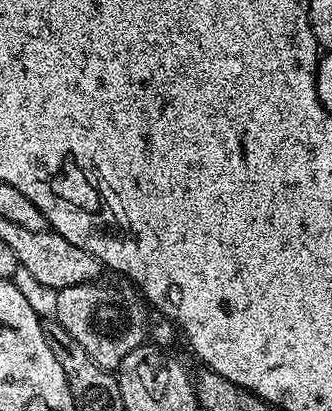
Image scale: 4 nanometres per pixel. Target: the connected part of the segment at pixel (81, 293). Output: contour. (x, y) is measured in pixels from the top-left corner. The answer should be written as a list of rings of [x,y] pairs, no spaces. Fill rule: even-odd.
[[[100,281],[84,282],[58,290],[55,320],[63,328],[67,328],[67,332],[71,332],[75,340],[79,340],[80,346],[87,351],[87,356],[91,356],[91,360],[95,360],[95,364],[113,372],[123,360],[123,356],[127,356],[127,352],[139,348],[146,341],[147,306],[128,285],[101,285]],[[113,322],[125,322],[129,330],[113,330]],[[93,326],[109,326],[109,330],[93,330]]]

